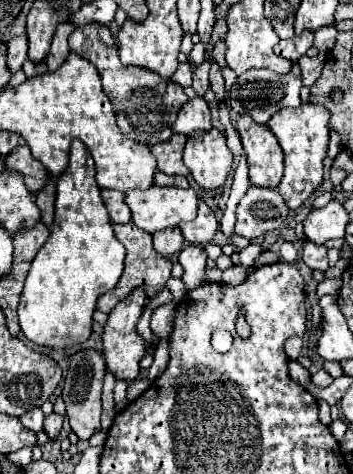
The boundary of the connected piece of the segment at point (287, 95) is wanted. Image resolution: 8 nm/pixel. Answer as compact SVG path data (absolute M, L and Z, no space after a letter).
M293 64L291 72L285 76L279 76L271 70L251 70L243 72L243 76L237 78L237 82L231 88L229 94L229 106L237 114L249 114L255 122L267 124L269 118L279 112L281 108L297 108L301 104L299 100L299 88L301 88L301 70L297 64Z

